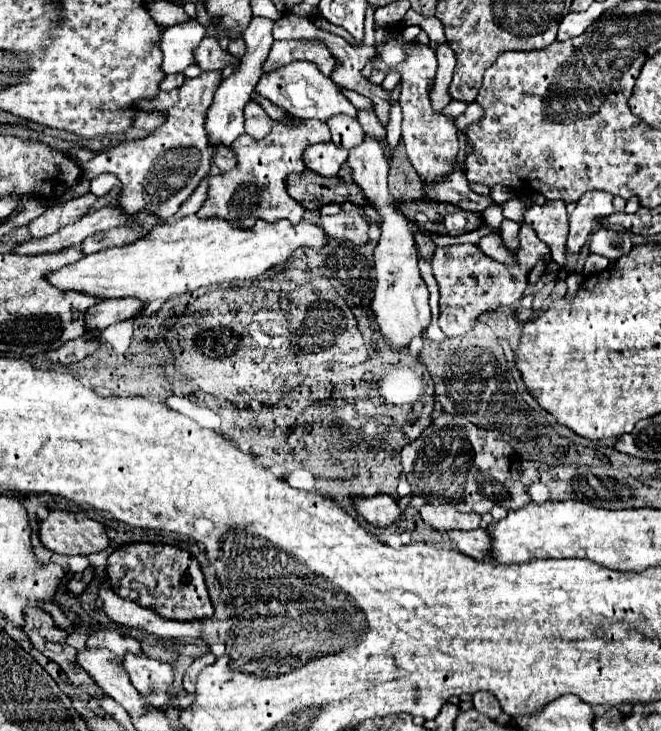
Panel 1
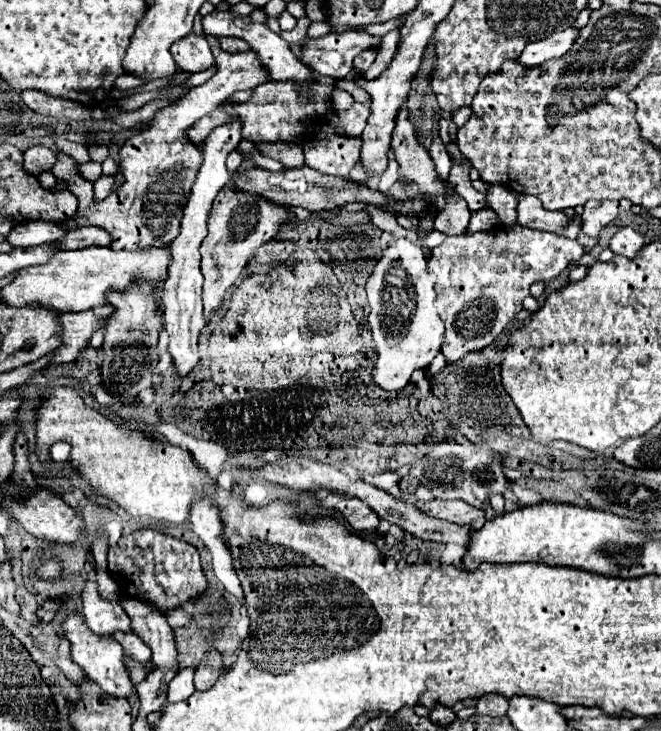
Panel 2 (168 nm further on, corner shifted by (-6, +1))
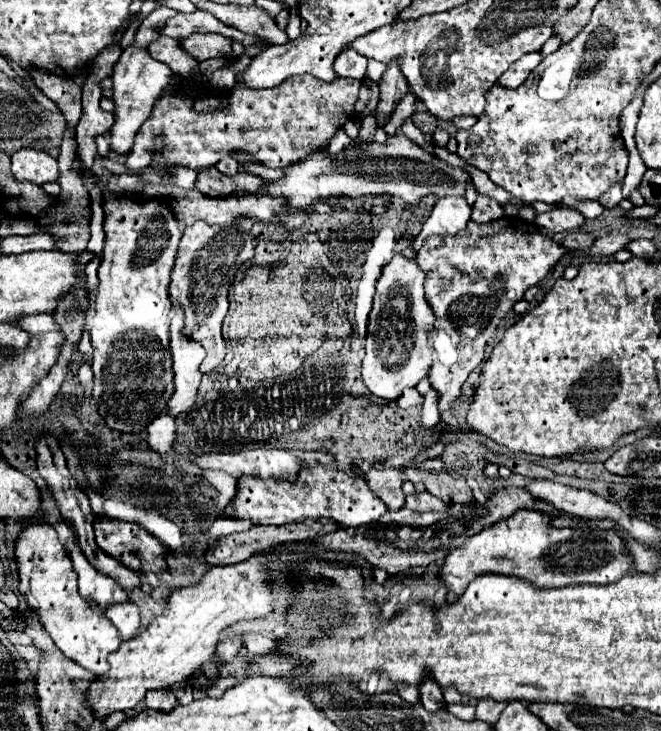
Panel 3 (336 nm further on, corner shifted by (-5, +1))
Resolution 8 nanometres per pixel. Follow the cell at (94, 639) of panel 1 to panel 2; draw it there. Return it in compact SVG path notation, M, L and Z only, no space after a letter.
M88 581L82 593L82 615L86 625L96 635L114 635L116 631L132 633L130 617L116 601L104 601L98 595L98 585Z

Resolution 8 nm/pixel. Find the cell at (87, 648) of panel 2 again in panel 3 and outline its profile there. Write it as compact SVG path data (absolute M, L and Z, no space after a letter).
M43 519L25 521L25 529L15 541L15 561L19 569L19 591L27 599L29 607L39 613L41 625L55 645L65 653L65 657L77 661L91 673L105 673L105 669L109 669L107 657L121 645L119 633L99 609L93 609L89 601L79 595L77 573L73 573L73 565L59 543L57 531Z

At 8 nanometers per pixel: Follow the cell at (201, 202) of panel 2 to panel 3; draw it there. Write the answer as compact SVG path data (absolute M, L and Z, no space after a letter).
M173 305L171 309L171 353L173 353L173 371L175 371L175 393L167 403L167 415L179 417L183 411L195 405L197 389L201 381L199 365L205 359L205 349L187 337L181 337L181 309Z

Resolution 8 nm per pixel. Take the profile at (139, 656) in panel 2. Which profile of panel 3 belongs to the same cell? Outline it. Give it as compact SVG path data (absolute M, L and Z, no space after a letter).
M123 603L123 605L115 605L111 609L105 611L107 619L119 629L121 637L125 641L129 641L137 631L139 631L139 625L141 625L141 619L139 619L139 609L135 603Z

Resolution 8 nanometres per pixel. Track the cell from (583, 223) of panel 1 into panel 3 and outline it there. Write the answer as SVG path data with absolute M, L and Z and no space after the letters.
M617 181L617 183L613 183L601 197L599 197L599 201L601 201L601 205L603 207L607 207L607 209L613 209L613 207L617 207L619 203L621 203L621 187L623 187L623 183L621 181Z

